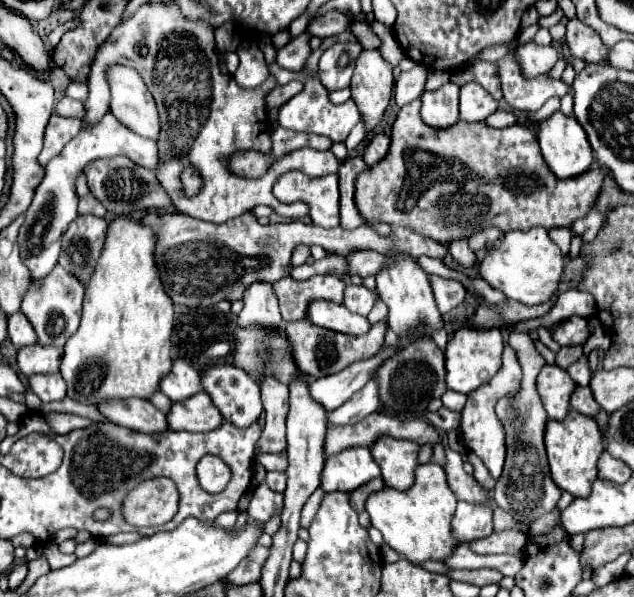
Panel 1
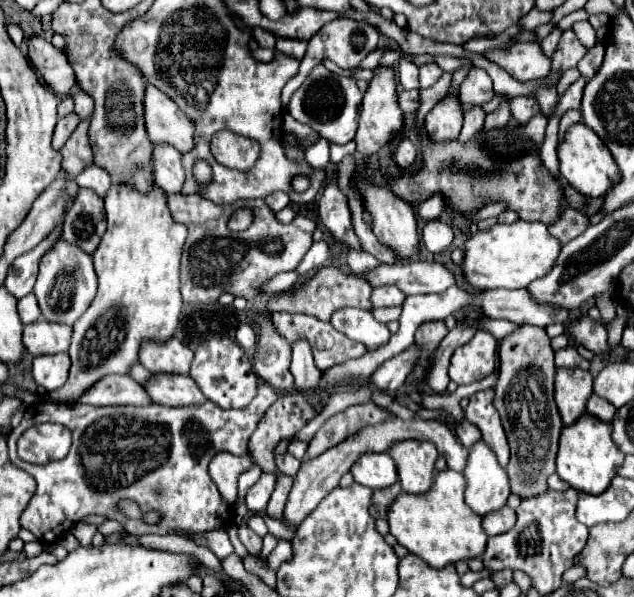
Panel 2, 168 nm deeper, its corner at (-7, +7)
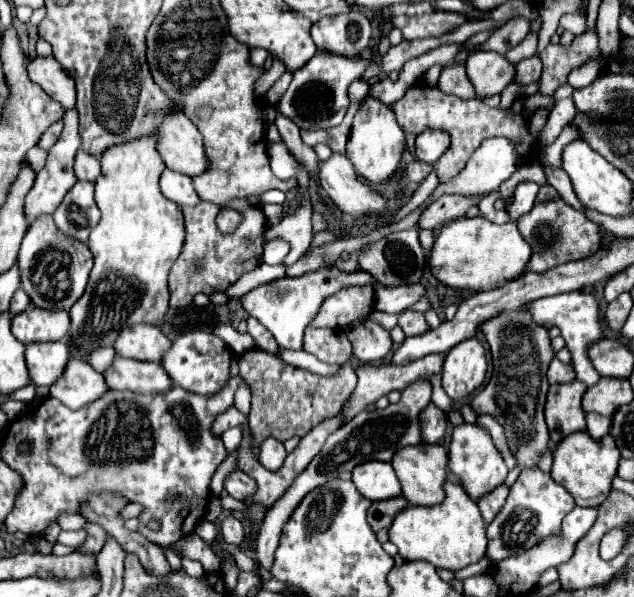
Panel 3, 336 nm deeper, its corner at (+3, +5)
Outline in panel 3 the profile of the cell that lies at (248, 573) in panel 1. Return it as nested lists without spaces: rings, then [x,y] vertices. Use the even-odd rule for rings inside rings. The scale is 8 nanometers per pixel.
[[[227,516],[221,520],[219,524],[219,534],[227,544],[241,544],[245,540],[245,530],[243,524],[239,520],[235,520],[233,516]]]

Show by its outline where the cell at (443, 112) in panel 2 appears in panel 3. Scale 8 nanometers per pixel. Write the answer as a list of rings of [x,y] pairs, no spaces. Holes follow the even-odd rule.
[[[425,130],[423,134],[417,136],[415,142],[415,156],[421,162],[427,164],[435,164],[441,154],[449,148],[449,136],[445,132],[437,132],[437,130]]]

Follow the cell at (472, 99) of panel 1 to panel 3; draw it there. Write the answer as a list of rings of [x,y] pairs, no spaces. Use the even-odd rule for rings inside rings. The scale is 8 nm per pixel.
[[[453,64],[453,66],[445,66],[441,70],[441,78],[439,78],[439,90],[441,92],[449,92],[455,94],[459,98],[475,98],[475,90],[473,84],[469,82],[467,74],[465,74],[465,64]]]

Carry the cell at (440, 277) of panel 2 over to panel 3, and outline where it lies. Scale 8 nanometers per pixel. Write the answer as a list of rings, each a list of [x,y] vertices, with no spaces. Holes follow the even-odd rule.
[[[321,268],[321,270],[307,272],[297,278],[279,278],[269,284],[257,286],[255,290],[243,294],[239,298],[239,302],[241,302],[241,308],[249,316],[257,318],[275,336],[279,346],[291,348],[291,350],[301,350],[303,332],[309,326],[309,322],[317,316],[317,310],[321,308],[323,300],[327,296],[331,296],[333,292],[337,292],[339,288],[353,286],[353,284],[363,286],[363,284],[371,284],[371,280],[373,278],[361,270],[357,270],[353,274],[345,274],[345,272],[339,272],[337,268]]]

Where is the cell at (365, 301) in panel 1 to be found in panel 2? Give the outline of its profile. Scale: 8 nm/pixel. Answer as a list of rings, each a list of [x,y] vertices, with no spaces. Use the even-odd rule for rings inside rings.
[[[381,286],[373,288],[371,292],[371,306],[381,308],[381,306],[401,306],[405,300],[405,294],[397,286]]]

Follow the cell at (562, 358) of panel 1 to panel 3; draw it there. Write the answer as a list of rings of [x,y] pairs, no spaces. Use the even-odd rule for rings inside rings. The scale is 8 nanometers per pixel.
[[[555,358],[547,370],[547,380],[549,384],[569,384],[575,380],[575,370],[571,364],[563,364]]]

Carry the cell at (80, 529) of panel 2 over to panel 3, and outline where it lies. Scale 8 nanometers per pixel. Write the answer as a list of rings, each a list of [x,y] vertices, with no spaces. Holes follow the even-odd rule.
[[[61,512],[59,518],[57,518],[57,522],[59,522],[59,526],[61,526],[63,530],[81,530],[81,528],[87,524],[87,520],[81,518],[81,516],[75,514],[75,512]]]

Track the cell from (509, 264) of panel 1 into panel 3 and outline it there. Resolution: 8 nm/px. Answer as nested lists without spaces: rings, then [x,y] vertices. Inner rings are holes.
[[[481,216],[457,218],[443,226],[429,254],[431,274],[449,288],[491,290],[519,276],[531,258],[531,246],[521,238],[515,222],[493,224]]]

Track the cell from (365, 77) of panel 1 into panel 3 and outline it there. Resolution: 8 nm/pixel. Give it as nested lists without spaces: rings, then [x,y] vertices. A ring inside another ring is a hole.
[[[367,98],[359,112],[355,114],[349,144],[347,144],[347,156],[355,166],[357,176],[369,180],[371,184],[385,184],[389,182],[399,170],[401,170],[401,156],[405,150],[405,134],[401,126],[395,120],[395,114],[389,106],[375,98]]]

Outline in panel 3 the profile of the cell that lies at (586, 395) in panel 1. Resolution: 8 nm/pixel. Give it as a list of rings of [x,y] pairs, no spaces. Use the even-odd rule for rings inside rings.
[[[593,412],[587,414],[587,432],[593,440],[601,440],[603,436],[607,436],[609,428],[611,428],[611,418],[605,418]]]

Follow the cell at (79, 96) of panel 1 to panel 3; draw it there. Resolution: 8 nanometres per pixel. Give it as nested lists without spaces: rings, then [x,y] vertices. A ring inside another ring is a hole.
[[[67,110],[63,116],[65,128],[61,132],[61,136],[57,138],[57,144],[53,144],[53,148],[49,148],[49,160],[45,164],[45,168],[41,168],[41,172],[37,172],[35,184],[27,194],[25,200],[25,216],[29,222],[33,222],[35,218],[43,216],[43,214],[53,214],[55,208],[61,204],[63,196],[71,190],[71,186],[77,182],[75,170],[73,170],[73,160],[77,150],[81,148],[81,136],[79,136],[79,120],[77,120],[77,112],[75,110]]]

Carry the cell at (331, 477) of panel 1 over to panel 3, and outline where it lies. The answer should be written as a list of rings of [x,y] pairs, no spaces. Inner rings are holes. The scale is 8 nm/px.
[[[369,460],[353,470],[357,490],[369,500],[389,500],[401,496],[401,484],[389,462]]]

